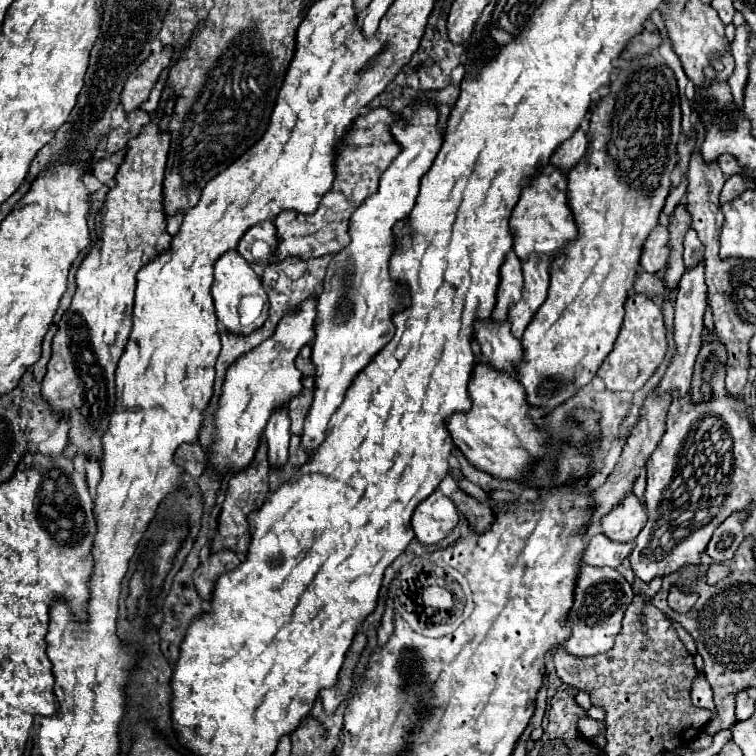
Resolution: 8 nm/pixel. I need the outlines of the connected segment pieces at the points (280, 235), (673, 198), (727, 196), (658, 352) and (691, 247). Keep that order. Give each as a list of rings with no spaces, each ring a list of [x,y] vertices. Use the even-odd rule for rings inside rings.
[[[380,106],[354,122],[354,126],[350,128],[352,132],[348,132],[346,140],[342,142],[342,156],[338,156],[338,178],[334,182],[334,188],[326,192],[318,210],[310,216],[298,216],[298,212],[282,212],[282,216],[274,220],[278,260],[284,260],[286,256],[320,258],[324,254],[338,254],[342,248],[346,248],[346,244],[350,244],[350,216],[370,194],[378,190],[380,172],[384,172],[388,164],[400,154],[398,142],[390,134],[390,128],[398,122],[398,118],[398,114]]]
[[[683,176],[681,179],[679,185],[669,194],[669,196],[666,199],[665,205],[663,207],[663,212],[671,216],[672,212],[674,211],[674,208],[680,204],[682,198],[685,195],[687,188],[687,179],[686,176]]]
[[[734,174],[726,180],[722,192],[720,192],[719,202],[720,205],[728,200],[734,200],[736,196],[740,196],[746,188],[754,188],[754,180],[752,178],[746,178],[744,174]]]
[[[634,294],[626,300],[626,316],[620,328],[620,336],[614,344],[610,356],[606,356],[598,376],[604,380],[606,388],[612,392],[636,392],[640,390],[648,378],[658,370],[658,366],[666,358],[668,340],[666,340],[666,326],[662,310],[644,294]]]
[[[688,230],[684,238],[684,264],[690,270],[700,262],[704,262],[704,246],[698,240],[698,234],[694,230]]]

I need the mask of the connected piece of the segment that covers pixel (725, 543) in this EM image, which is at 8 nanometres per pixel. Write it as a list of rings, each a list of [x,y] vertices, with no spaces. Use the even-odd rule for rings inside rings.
[[[744,510],[732,512],[722,524],[718,524],[718,528],[712,534],[712,540],[708,542],[708,550],[706,550],[714,562],[724,562],[734,556],[736,548],[744,540],[742,520],[746,520],[748,514],[750,512],[744,512]]]

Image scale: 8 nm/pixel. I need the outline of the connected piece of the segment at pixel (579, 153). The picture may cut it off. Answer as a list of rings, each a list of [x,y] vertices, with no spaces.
[[[584,120],[584,124],[578,128],[578,132],[574,132],[574,136],[570,140],[566,140],[566,144],[562,144],[562,148],[558,148],[558,152],[554,152],[550,164],[560,168],[562,172],[570,172],[584,158],[586,148],[588,148],[588,140],[586,140],[586,120]]]

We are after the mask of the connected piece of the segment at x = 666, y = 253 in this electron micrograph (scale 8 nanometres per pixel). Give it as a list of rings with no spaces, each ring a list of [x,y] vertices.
[[[656,226],[652,230],[652,234],[648,236],[646,244],[644,244],[644,252],[642,252],[642,268],[646,272],[660,272],[666,268],[666,262],[670,258],[670,230],[666,226]]]

